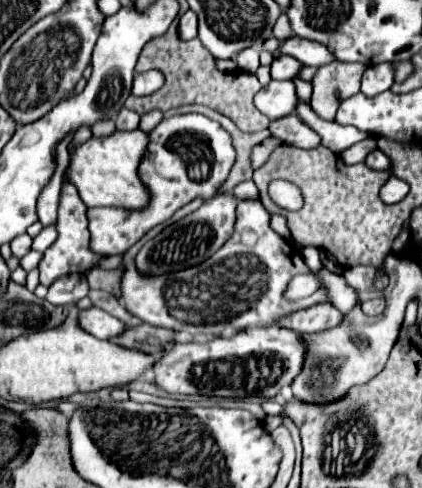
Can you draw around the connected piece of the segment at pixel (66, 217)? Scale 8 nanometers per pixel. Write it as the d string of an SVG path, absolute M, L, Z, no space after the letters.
M63 185L61 189L61 201L59 201L59 219L57 219L57 231L59 237L57 241L43 253L43 259L39 263L41 271L41 283L49 287L55 279L61 275L69 273L87 273L97 267L97 261L101 259L89 249L89 229L87 229L87 215L85 215L85 205L81 203L77 189L73 185Z

